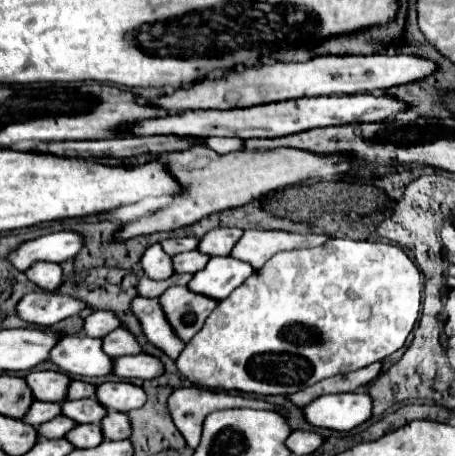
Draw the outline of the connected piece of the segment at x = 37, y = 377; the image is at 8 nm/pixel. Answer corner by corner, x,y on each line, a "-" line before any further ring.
31,371
27,377
29,387
39,401
63,401
67,399
67,389
71,377
61,371

